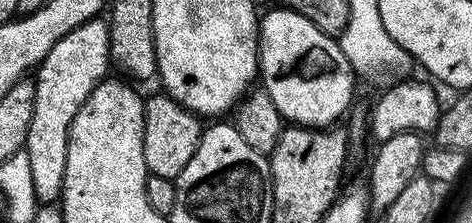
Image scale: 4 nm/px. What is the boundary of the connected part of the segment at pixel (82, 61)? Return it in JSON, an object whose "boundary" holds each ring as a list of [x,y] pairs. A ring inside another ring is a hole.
{"boundary":[[[101,17],[92,18],[89,22],[80,24],[72,32],[68,32],[68,36],[61,38],[52,48],[52,52],[48,52],[48,56],[44,56],[44,60],[38,65],[36,77],[33,79],[32,124],[28,124],[28,136],[24,149],[28,156],[28,164],[32,168],[32,184],[36,187],[39,203],[57,203],[61,199],[64,164],[68,164],[68,132],[72,128],[72,120],[76,116],[76,112],[80,112],[84,100],[88,100],[88,96],[97,88],[99,82],[107,77],[111,66],[110,27]]]}

